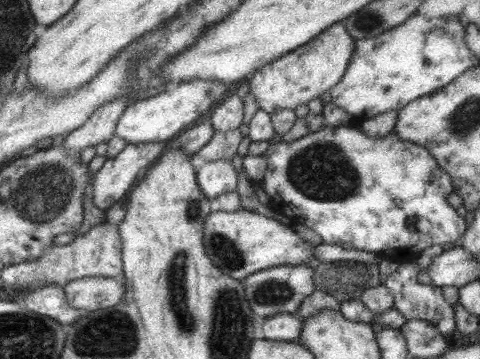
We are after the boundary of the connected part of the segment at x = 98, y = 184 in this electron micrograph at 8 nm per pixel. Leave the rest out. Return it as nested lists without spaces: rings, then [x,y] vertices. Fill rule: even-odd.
[[[166,142],[131,143],[123,153],[108,157],[98,171],[92,187],[92,199],[104,212],[121,203],[139,181],[143,169],[159,161],[165,151]]]

